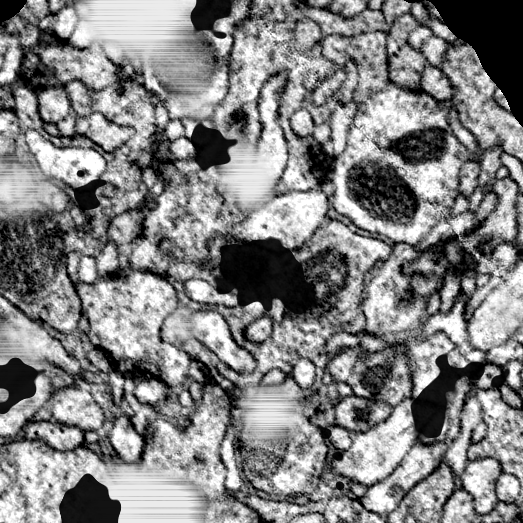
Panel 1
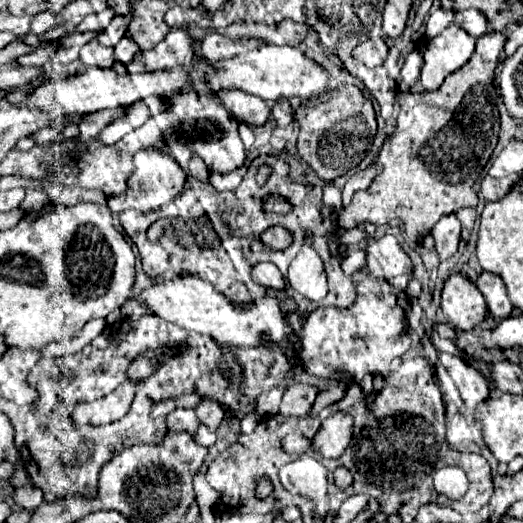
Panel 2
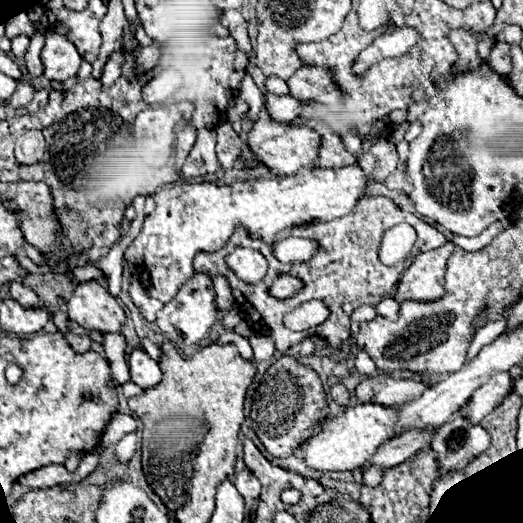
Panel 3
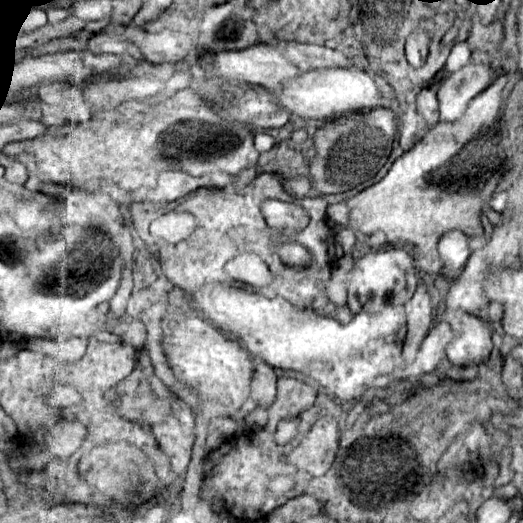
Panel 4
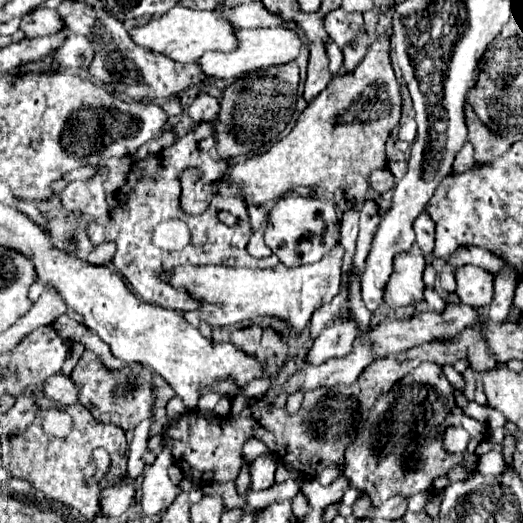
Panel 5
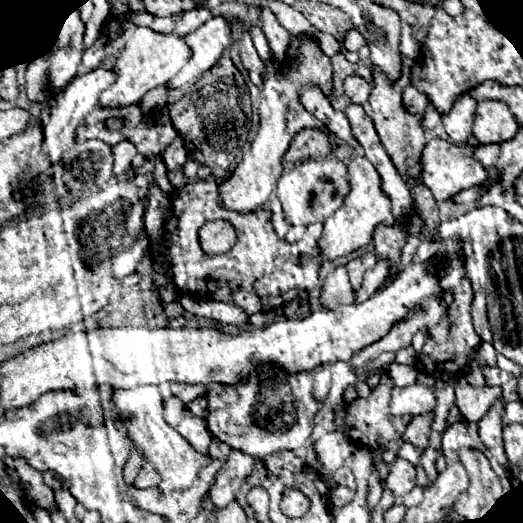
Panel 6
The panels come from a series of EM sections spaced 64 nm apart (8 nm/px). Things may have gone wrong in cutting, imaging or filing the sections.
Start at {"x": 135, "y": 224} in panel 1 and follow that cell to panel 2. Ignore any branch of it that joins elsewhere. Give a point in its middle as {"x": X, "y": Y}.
{"x": 299, "y": 398}

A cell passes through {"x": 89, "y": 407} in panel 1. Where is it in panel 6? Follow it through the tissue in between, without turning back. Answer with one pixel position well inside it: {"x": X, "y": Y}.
{"x": 449, "y": 169}

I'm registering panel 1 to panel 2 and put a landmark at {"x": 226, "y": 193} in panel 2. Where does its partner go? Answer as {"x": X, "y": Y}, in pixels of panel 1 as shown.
{"x": 323, "y": 335}

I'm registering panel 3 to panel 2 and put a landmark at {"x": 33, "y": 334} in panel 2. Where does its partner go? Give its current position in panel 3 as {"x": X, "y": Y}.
{"x": 468, "y": 91}

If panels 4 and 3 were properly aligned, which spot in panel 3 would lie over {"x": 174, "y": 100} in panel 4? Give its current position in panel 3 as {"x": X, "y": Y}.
{"x": 463, "y": 352}

